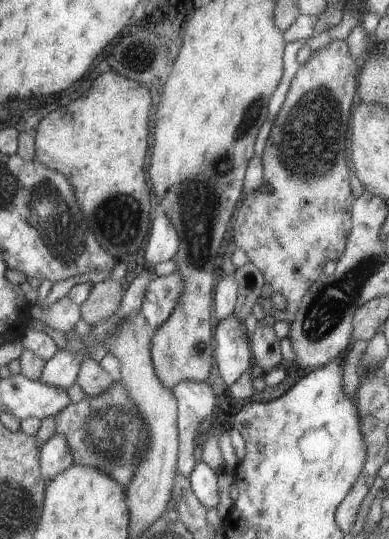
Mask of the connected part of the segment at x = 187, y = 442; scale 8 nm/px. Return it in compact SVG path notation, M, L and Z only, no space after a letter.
M183 381L173 392L178 400L178 471L189 477L195 466L192 451L196 431L204 419L215 416L217 396L208 382Z

